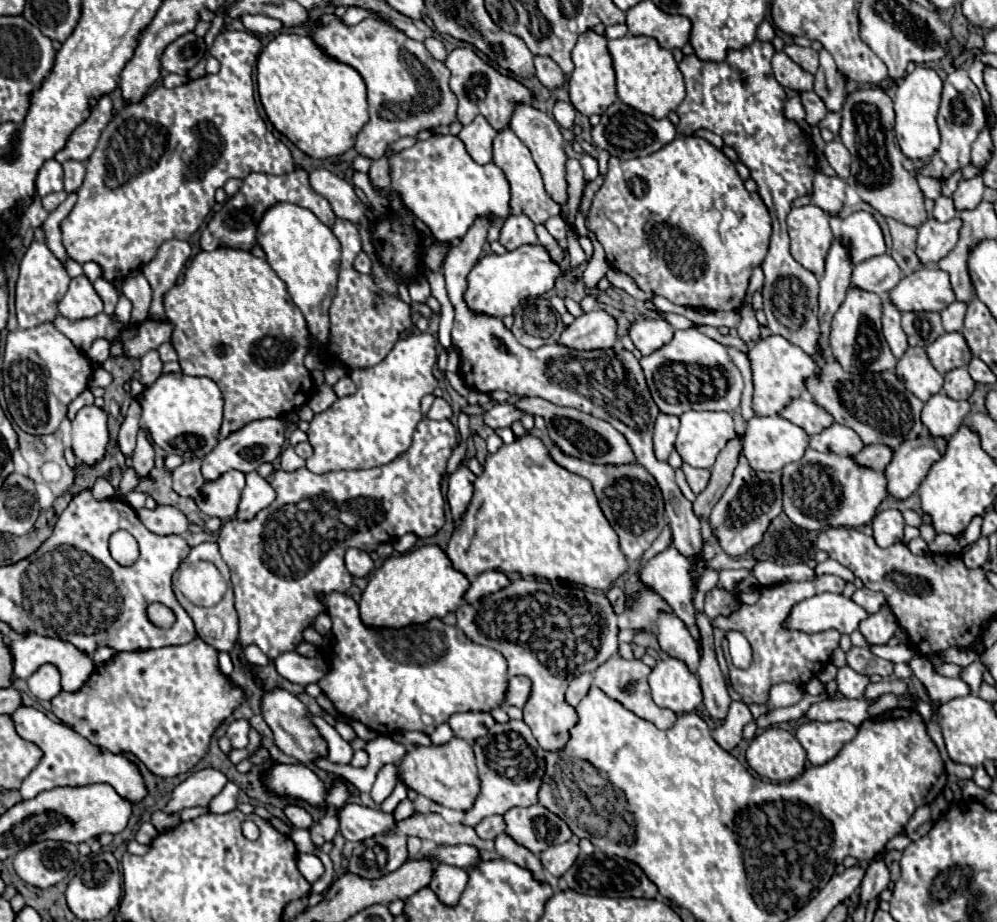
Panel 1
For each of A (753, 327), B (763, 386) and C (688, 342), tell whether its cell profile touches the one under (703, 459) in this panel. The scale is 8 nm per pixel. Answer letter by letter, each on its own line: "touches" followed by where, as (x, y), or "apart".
A: apart
B: apart
C: touches (705, 410)

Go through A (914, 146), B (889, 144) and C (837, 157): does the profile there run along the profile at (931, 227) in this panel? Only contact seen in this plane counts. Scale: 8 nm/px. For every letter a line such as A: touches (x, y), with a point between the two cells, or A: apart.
A: apart
B: touches (924, 223)
C: apart

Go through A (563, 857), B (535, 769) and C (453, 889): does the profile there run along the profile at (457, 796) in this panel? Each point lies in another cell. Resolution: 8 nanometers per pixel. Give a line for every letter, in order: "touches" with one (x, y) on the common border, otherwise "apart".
A: apart
B: touches (477, 776)
C: apart

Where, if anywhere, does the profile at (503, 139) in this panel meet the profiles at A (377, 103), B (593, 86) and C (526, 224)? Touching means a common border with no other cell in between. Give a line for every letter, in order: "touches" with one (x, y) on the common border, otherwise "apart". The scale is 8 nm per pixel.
A: apart
B: apart
C: touches (524, 214)

